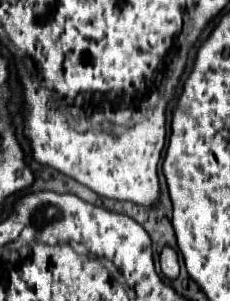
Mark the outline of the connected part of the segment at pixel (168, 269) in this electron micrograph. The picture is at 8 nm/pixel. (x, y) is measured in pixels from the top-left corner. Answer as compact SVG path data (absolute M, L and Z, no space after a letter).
M165 248L165 250L161 252L161 272L163 272L169 280L175 280L175 278L179 276L179 260L177 260L175 250Z

